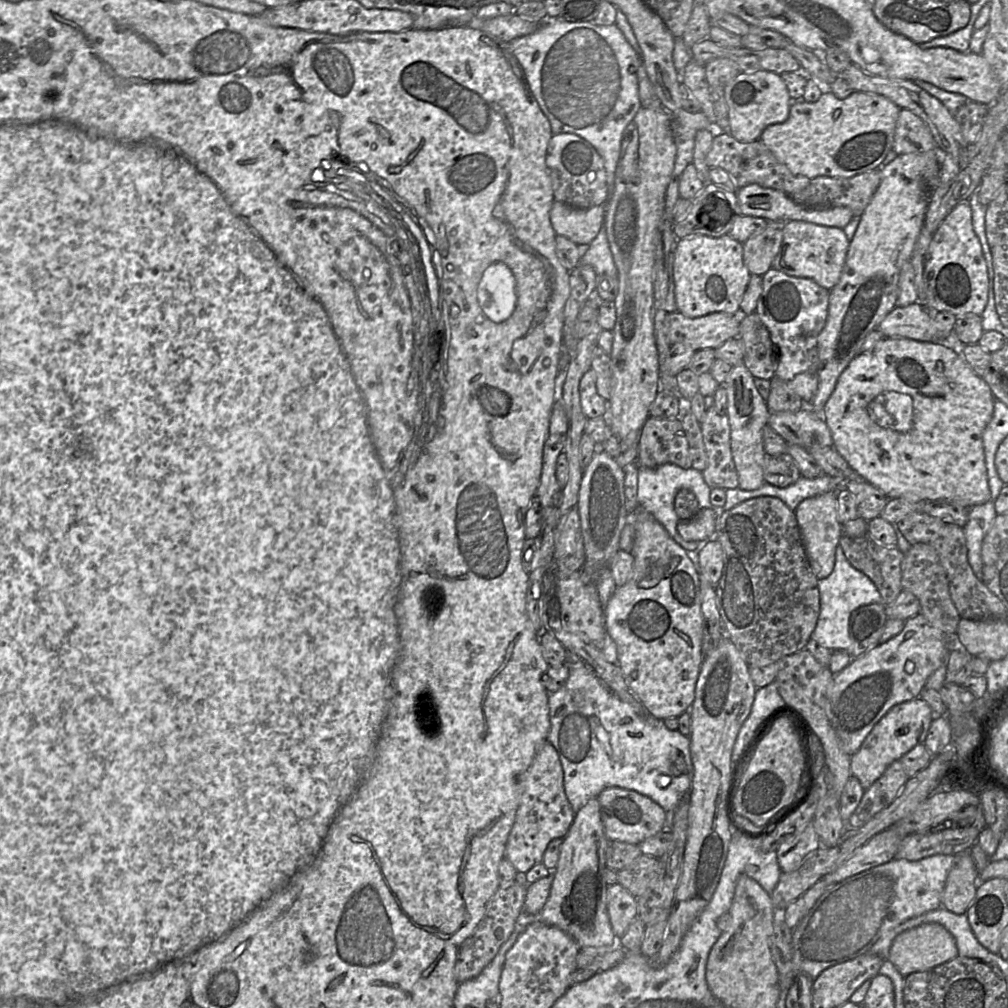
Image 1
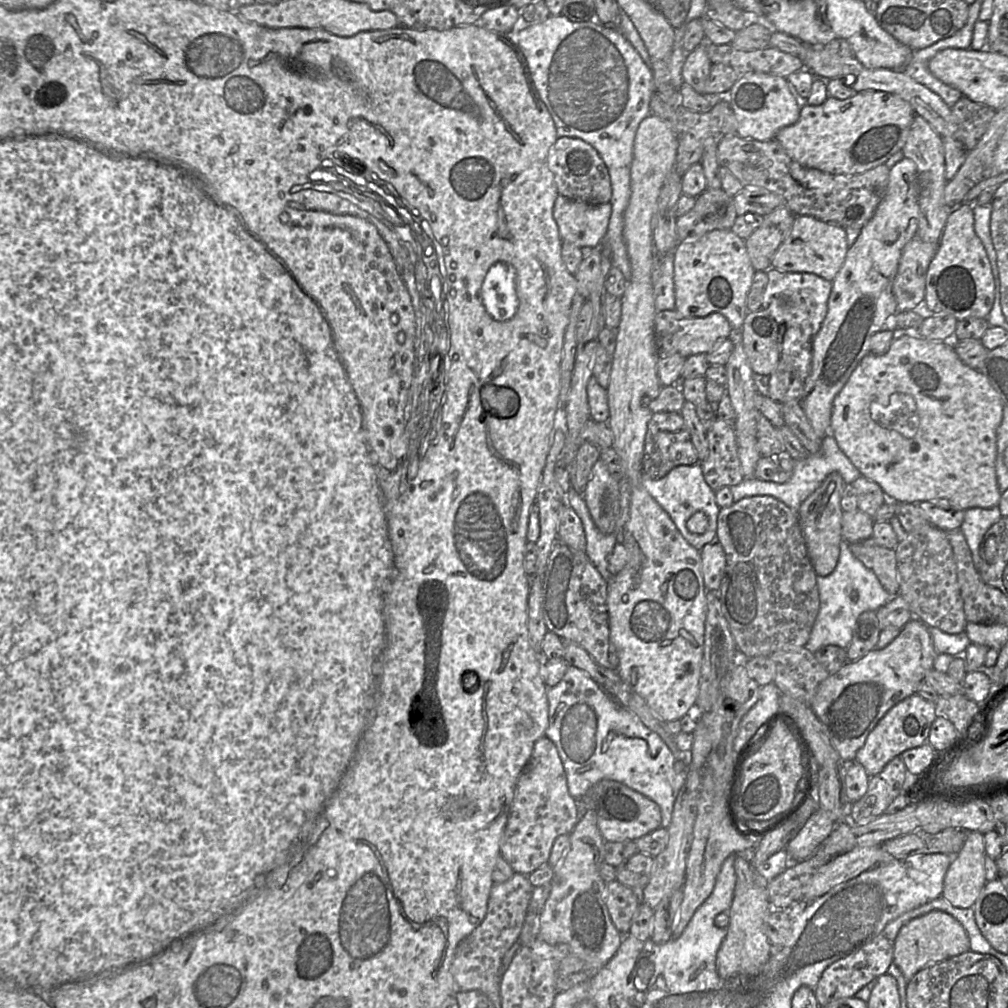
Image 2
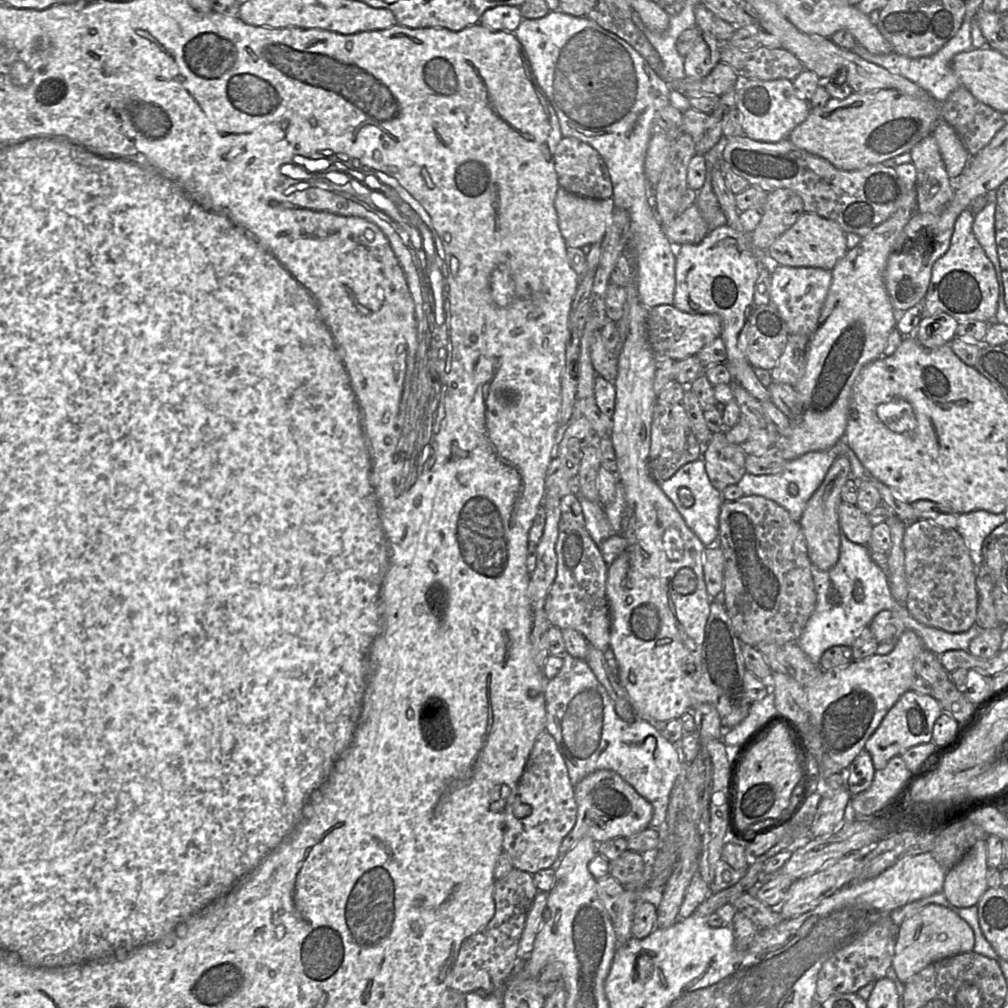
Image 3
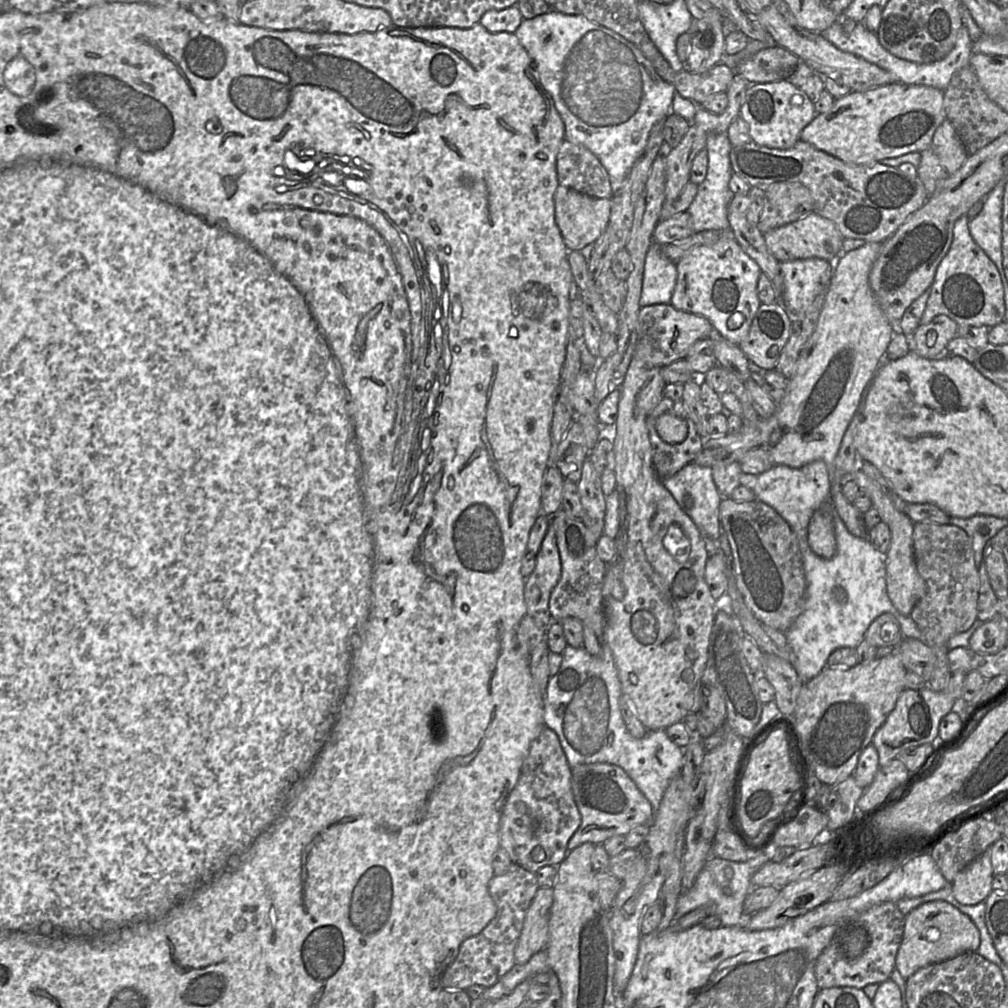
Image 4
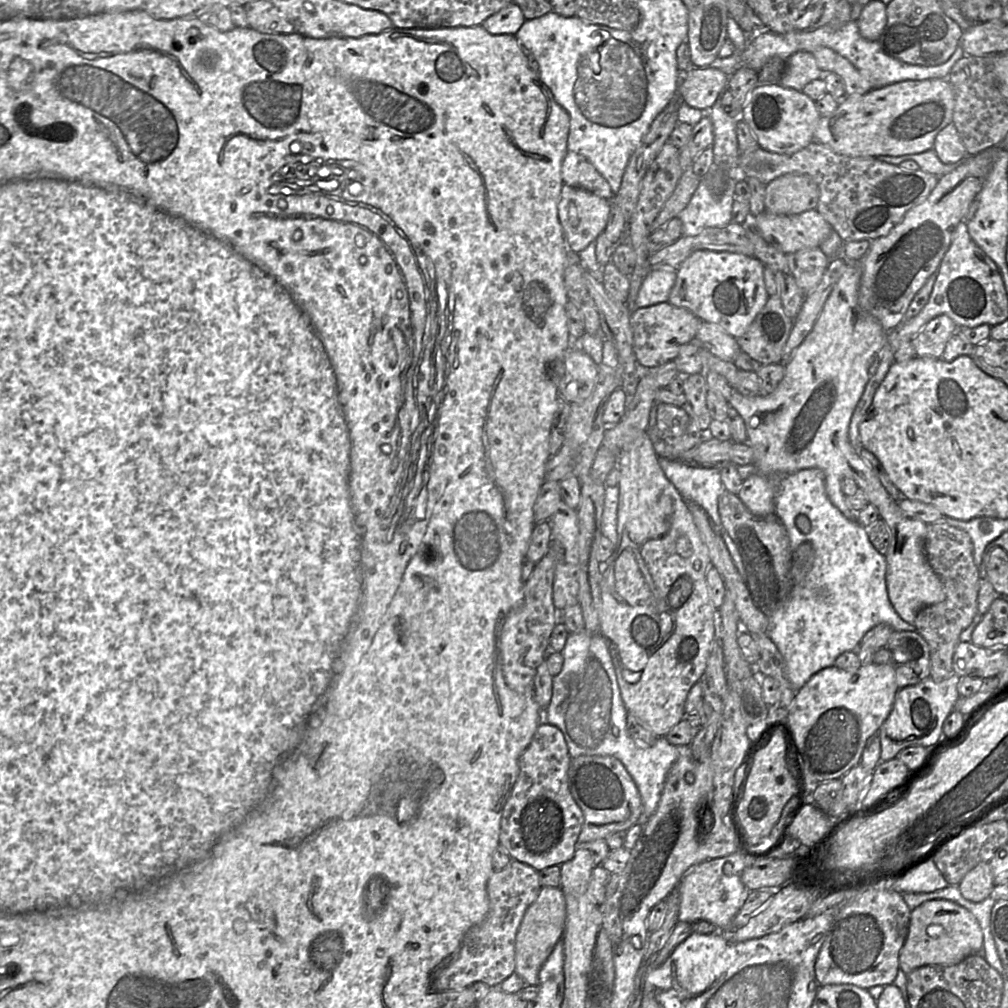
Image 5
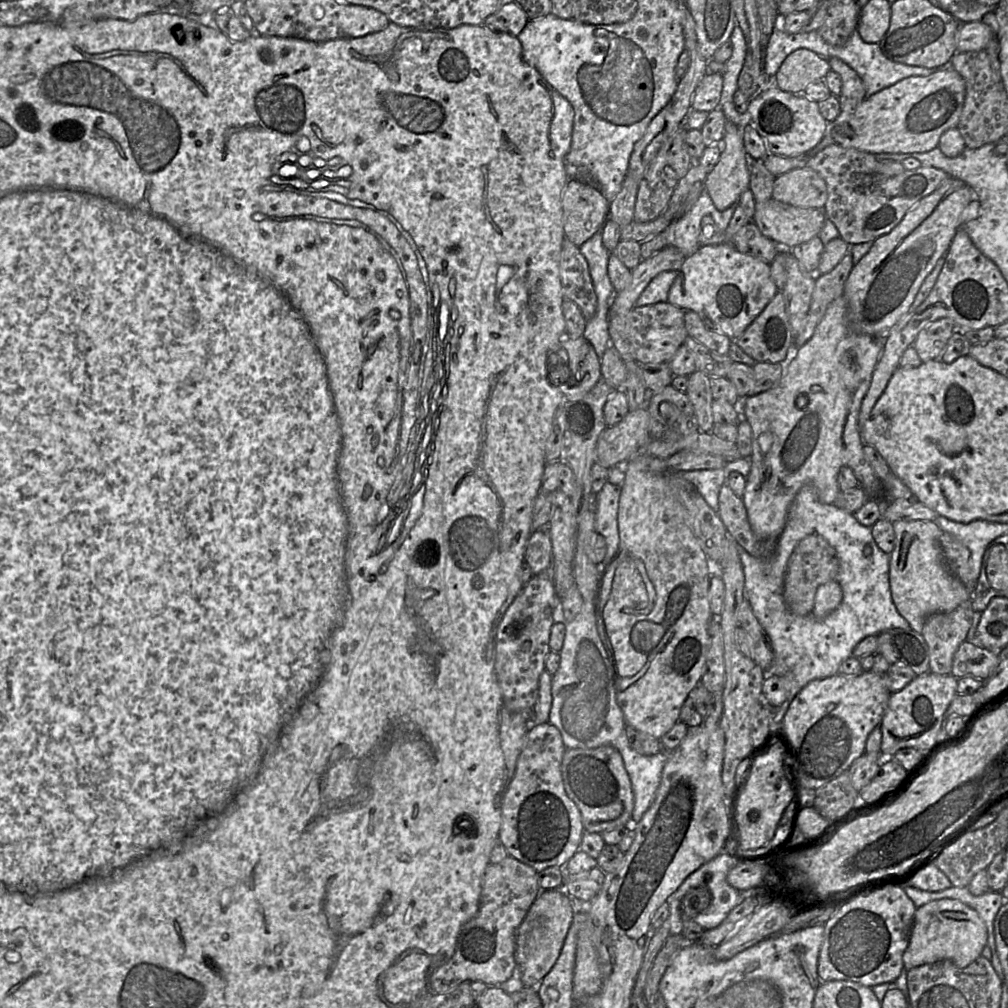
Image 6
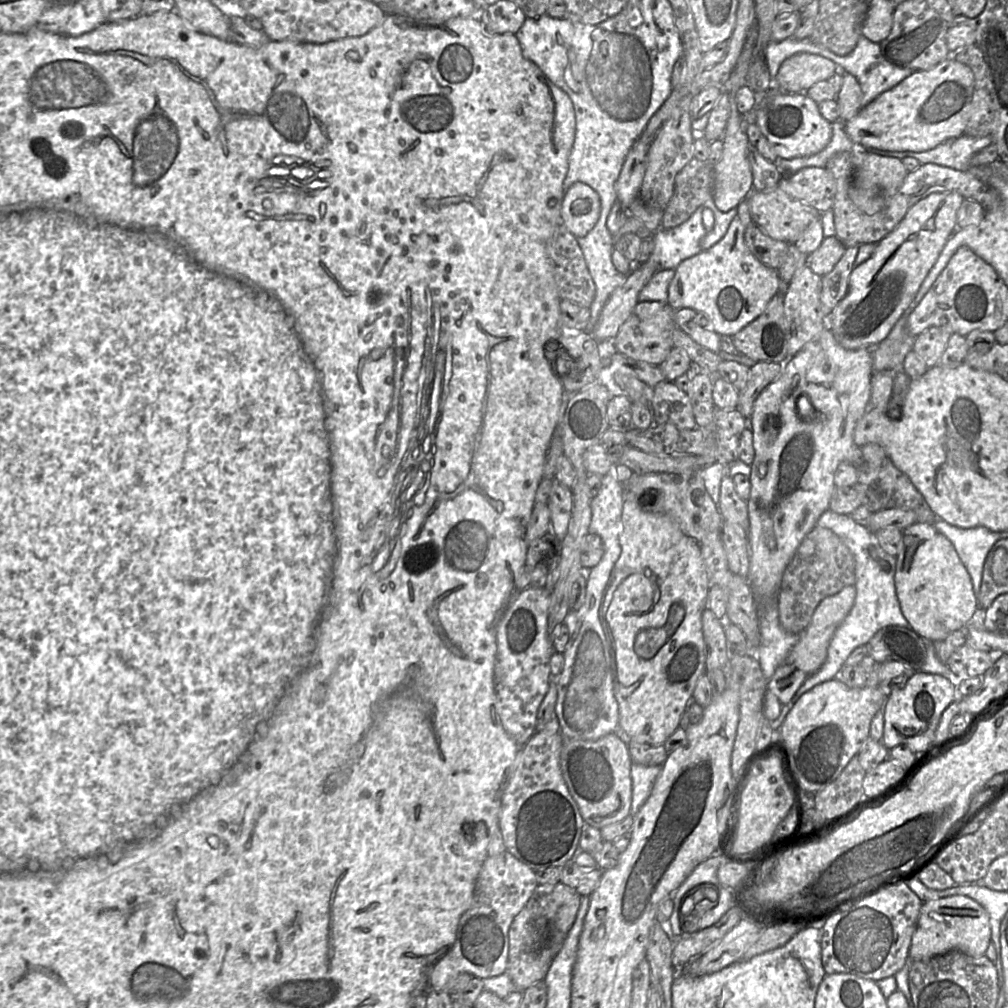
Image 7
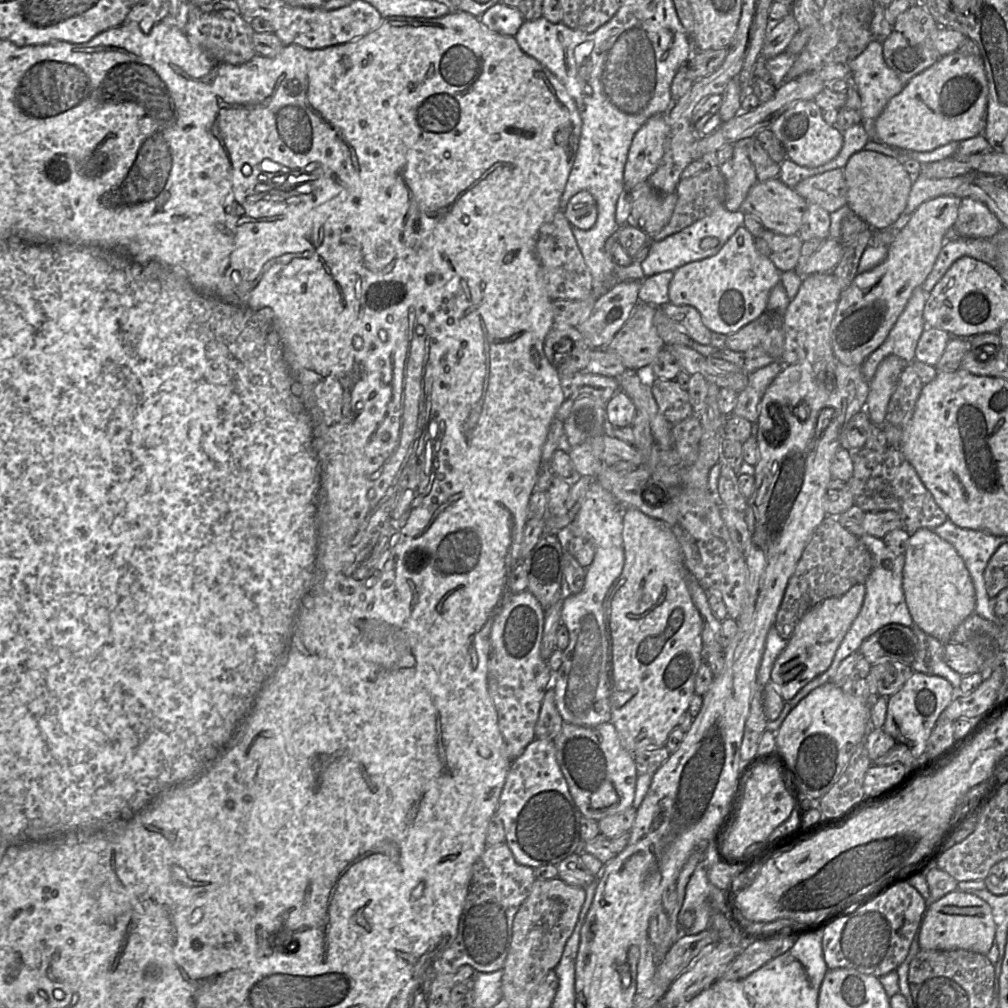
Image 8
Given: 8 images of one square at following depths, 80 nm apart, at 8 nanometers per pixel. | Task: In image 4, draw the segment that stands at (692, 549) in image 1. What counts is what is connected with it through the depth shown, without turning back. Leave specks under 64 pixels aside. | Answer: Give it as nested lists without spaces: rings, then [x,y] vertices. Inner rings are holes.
[[[692,462],[680,469],[672,477],[662,480],[662,482],[673,495],[680,508],[693,520],[703,537],[707,540],[707,551],[709,554],[720,553],[716,543],[722,533],[719,508],[723,496],[713,480],[712,468]],[[685,494],[690,494],[693,498],[694,504],[690,509],[687,509],[684,504],[683,496]]]

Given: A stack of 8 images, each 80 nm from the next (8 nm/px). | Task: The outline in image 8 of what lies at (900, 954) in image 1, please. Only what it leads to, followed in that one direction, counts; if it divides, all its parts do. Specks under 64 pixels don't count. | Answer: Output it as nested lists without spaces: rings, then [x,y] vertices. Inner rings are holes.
[[[955,890],[930,904],[918,929],[923,950],[967,950],[986,955],[995,942],[996,926],[991,907],[981,898]]]

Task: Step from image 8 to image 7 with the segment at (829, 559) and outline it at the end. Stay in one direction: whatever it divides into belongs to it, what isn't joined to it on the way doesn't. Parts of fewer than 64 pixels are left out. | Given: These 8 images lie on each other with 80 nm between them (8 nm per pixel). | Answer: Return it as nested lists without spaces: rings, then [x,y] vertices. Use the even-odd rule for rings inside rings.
[[[820,526],[803,539],[788,564],[778,594],[779,621],[782,628],[800,634],[810,623],[819,603],[826,597],[855,584],[855,560],[843,541],[830,529]]]

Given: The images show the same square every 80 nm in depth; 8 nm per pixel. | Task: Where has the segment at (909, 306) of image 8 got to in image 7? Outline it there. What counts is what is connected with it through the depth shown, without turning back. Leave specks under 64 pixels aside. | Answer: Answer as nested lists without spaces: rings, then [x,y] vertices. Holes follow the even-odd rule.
[[[903,314],[888,336],[872,349],[873,373],[902,370],[904,359],[913,350],[916,338],[906,329],[907,314]]]

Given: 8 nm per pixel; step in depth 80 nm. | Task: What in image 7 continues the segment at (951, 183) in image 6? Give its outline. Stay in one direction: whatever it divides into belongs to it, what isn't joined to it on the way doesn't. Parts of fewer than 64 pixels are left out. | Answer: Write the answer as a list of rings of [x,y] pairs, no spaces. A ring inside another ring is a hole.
[[[955,191],[931,193],[919,200],[908,210],[898,226],[877,243],[872,256],[854,267],[847,294],[833,311],[825,316],[827,327],[843,348],[874,348],[888,336],[900,317],[909,312],[924,279],[957,229],[957,212],[963,201],[964,197]]]

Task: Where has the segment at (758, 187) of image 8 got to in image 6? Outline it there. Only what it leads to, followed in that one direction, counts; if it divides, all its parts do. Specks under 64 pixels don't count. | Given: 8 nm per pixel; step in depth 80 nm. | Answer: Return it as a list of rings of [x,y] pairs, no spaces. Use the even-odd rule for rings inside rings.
[[[772,198],[756,203],[752,218],[764,236],[789,250],[818,236],[825,220],[823,208],[796,207]]]

